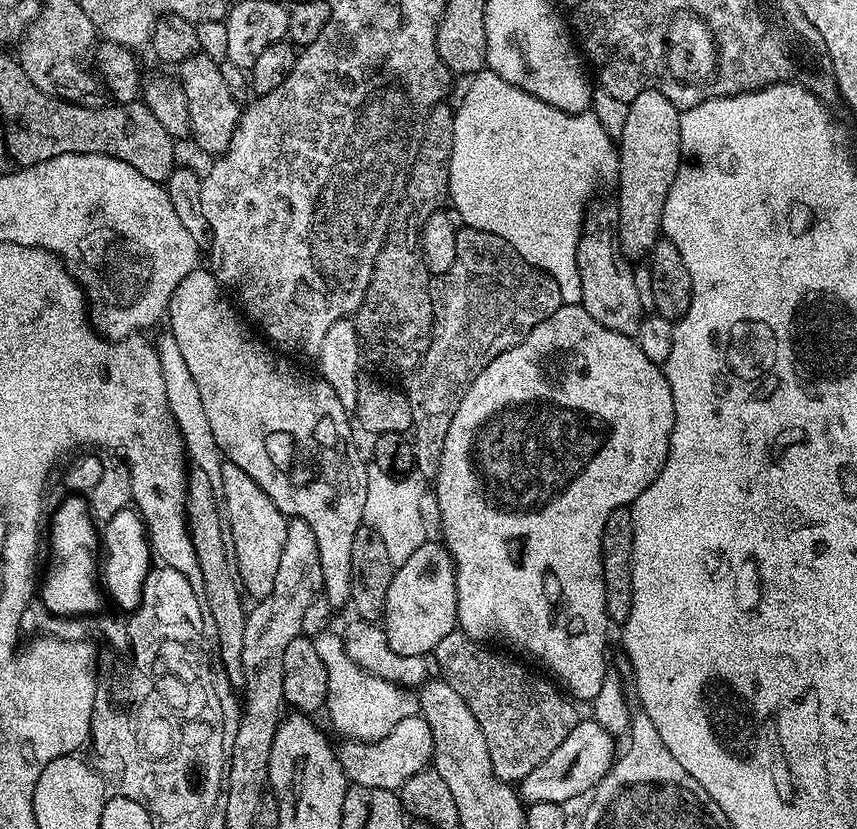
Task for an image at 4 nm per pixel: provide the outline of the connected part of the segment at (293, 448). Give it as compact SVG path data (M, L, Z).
M196 267L190 274L186 274L186 278L182 278L182 282L178 282L178 290L174 290L174 294L170 298L166 313L167 327L172 333L174 342L178 342L179 348L182 349L182 358L190 370L190 375L194 378L194 383L198 385L198 394L202 397L202 406L206 409L206 419L210 422L210 431L214 434L214 442L218 442L220 447L221 457L229 464L242 466L242 470L246 470L246 474L250 474L250 478L254 478L254 482L258 482L258 486L262 486L262 490L266 490L266 494L270 494L274 506L278 506L278 510L282 510L285 516L302 518L302 522L306 522L309 524L310 530L314 530L314 539L318 542L318 563L322 566L323 599L327 601L332 610L337 610L343 604L345 607L352 598L352 563L350 558L354 554L354 534L358 534L358 530L364 524L364 511L366 510L366 468L365 465L360 465L358 459L349 458L352 454L352 428L354 429L349 409L344 408L342 402L338 402L338 394L334 394L334 390L330 390L330 382L320 379L316 374L303 376L290 361L283 360L283 358L288 358L269 347L249 327L245 317L234 307L233 301L227 295L220 296L220 292L222 293L222 286L216 281L214 273L207 267Z

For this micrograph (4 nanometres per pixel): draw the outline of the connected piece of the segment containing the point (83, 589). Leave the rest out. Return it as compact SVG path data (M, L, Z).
M80 494L67 495L59 506L53 509L54 526L51 529L52 562L48 577L48 588L44 589L44 597L48 607L59 612L71 612L84 616L88 608L96 608L100 599L96 596L96 588L92 588L91 546L98 534L89 501Z

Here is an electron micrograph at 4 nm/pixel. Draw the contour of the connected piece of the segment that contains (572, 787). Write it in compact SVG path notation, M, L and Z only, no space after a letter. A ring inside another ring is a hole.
M591 718L581 719L566 734L565 740L558 745L558 750L546 758L524 780L519 781L518 791L525 801L550 800L556 804L567 805L568 800L576 800L579 796L587 797L602 782L618 755L617 741L602 726L598 726Z

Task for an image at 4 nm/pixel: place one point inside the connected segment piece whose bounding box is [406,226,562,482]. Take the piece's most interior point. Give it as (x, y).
(490, 298)

